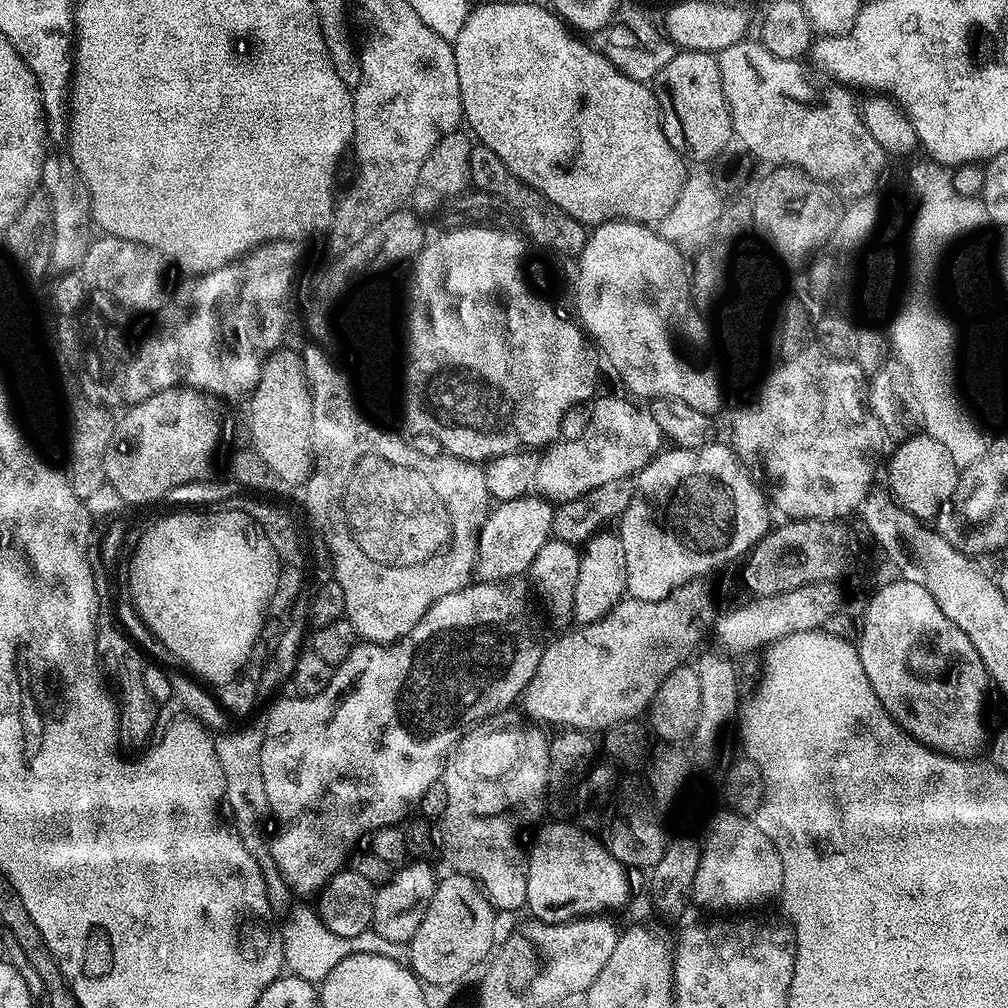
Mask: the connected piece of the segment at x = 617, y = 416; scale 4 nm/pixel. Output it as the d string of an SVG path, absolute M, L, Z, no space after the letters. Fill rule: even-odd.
M602 396L595 401L596 413L588 424L588 433L585 436L576 436L573 440L561 439L543 453L542 488L544 484L544 489L542 492L545 497L555 498L560 502L579 500L588 491L603 486L606 482L635 477L651 460L659 456L665 447L666 432L647 407L639 408L638 405L631 404L636 402L631 399L623 400L620 396Z

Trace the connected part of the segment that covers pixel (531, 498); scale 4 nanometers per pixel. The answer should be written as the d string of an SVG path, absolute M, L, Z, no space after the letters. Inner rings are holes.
M529 494L499 505L488 523L480 530L478 576L481 581L520 578L531 569L534 558L553 535L556 508L551 499Z

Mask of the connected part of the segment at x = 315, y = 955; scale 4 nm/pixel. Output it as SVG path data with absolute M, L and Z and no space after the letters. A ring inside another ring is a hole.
M300 900L295 901L291 908L283 915L280 925L280 937L282 938L283 962L285 969L296 977L312 983L321 983L330 972L344 960L358 953L381 952L381 955L407 965L409 960L409 948L407 944L393 942L383 938L372 929L355 935L354 938L342 938L330 930L326 930L321 922L317 909Z

